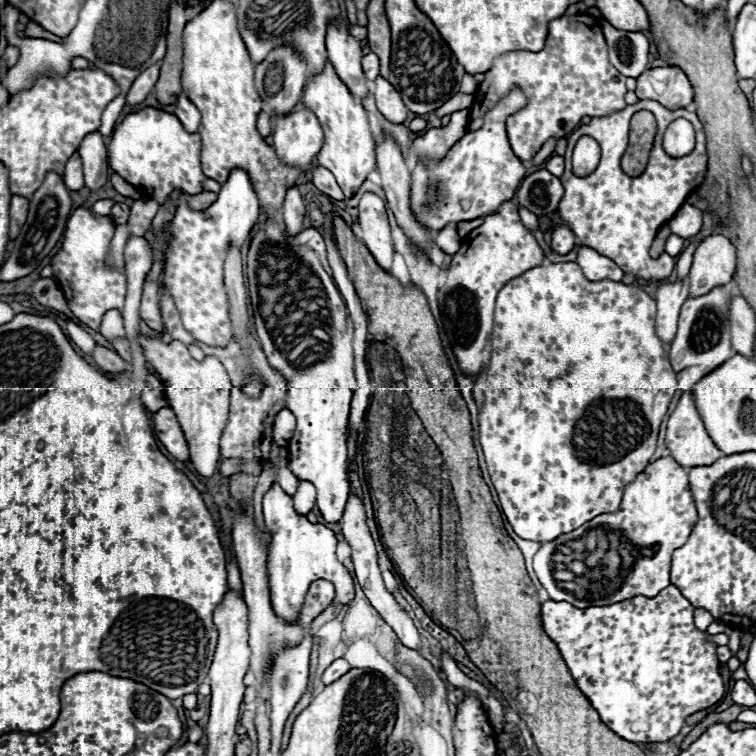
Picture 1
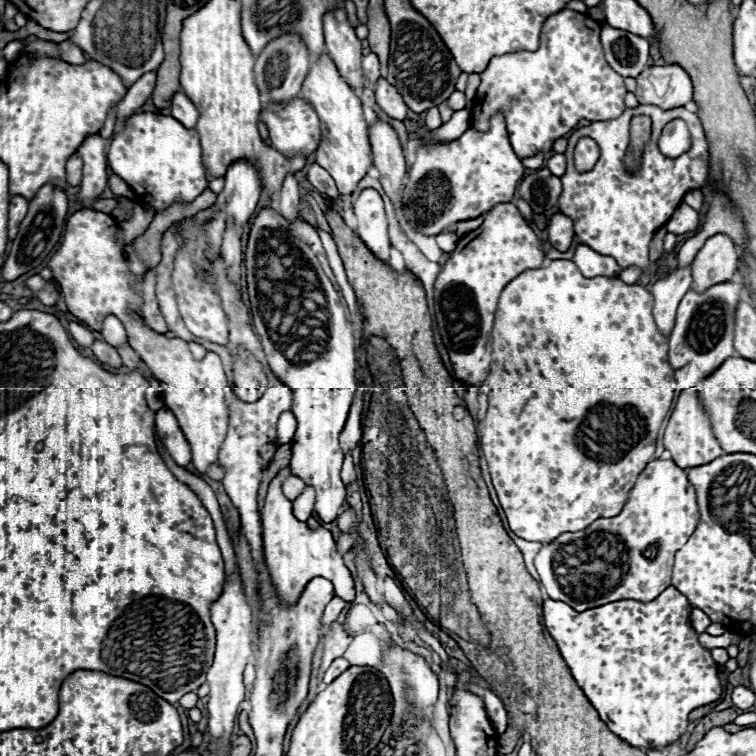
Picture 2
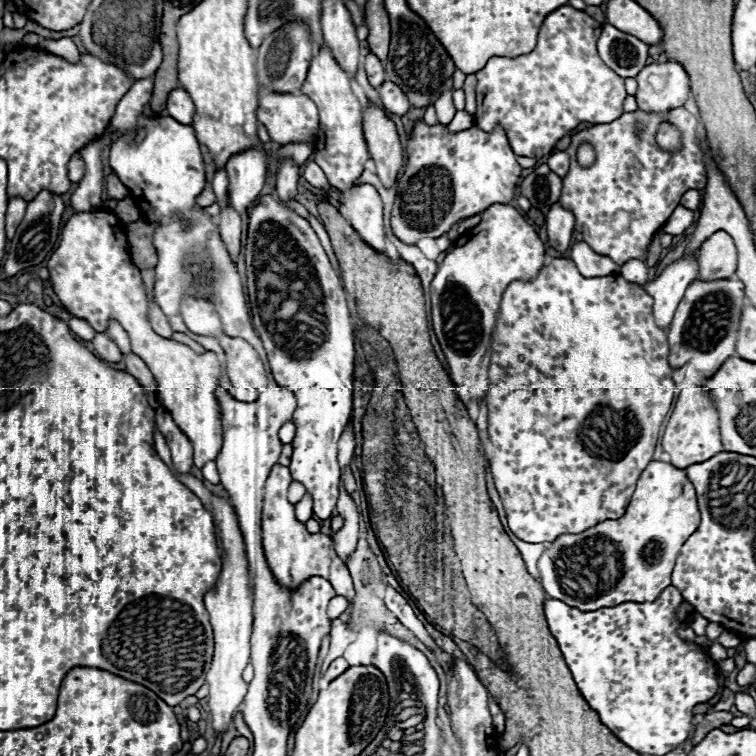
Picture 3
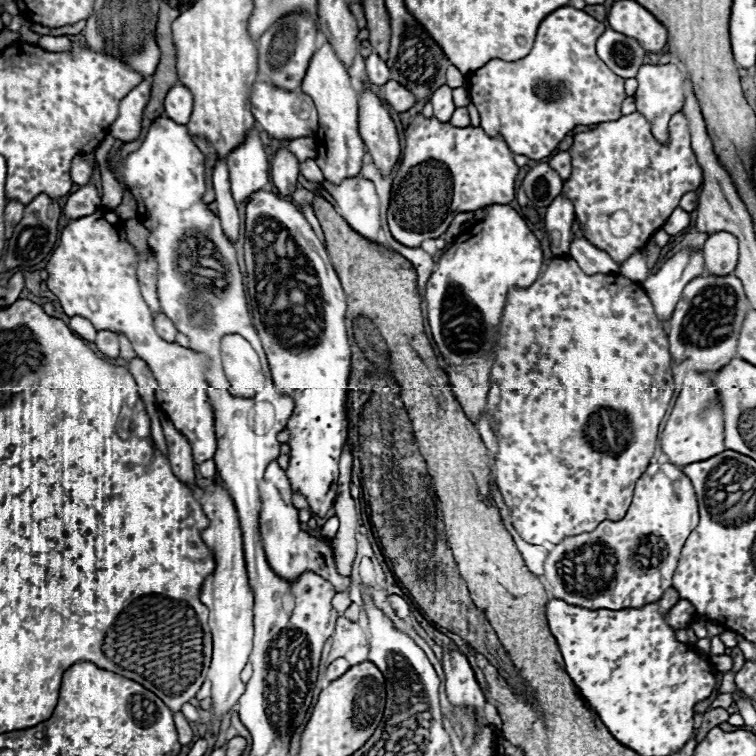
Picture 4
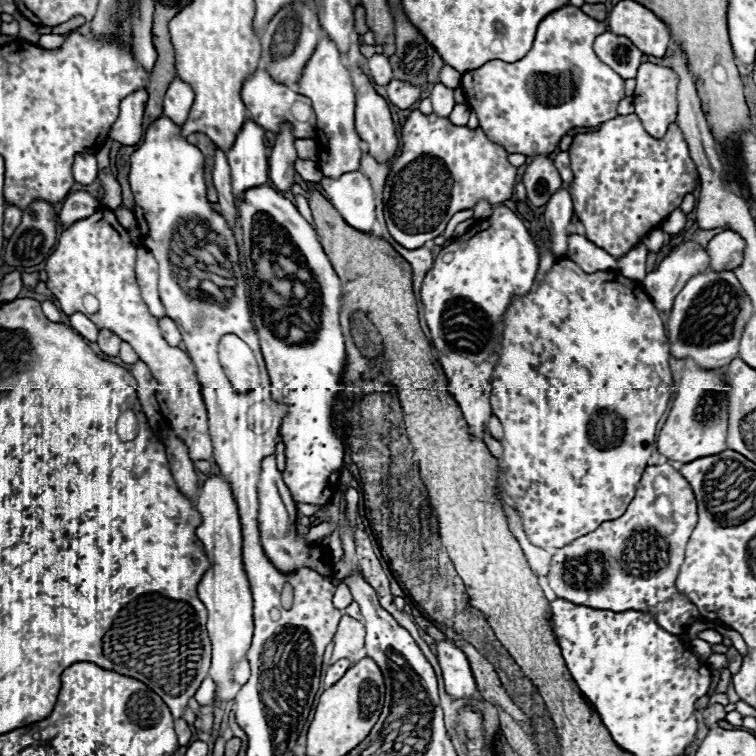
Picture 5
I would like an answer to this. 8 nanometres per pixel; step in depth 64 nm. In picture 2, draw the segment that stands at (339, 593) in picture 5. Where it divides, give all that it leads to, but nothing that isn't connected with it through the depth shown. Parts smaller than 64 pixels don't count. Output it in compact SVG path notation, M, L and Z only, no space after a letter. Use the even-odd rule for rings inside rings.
M332 598L332 602L326 606L326 612L322 616L322 624L332 624L344 606L346 606L346 602L342 598Z

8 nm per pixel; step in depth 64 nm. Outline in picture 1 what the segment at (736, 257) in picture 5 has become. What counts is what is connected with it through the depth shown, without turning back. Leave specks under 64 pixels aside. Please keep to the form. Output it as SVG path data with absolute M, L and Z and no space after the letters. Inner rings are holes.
M722 234L708 236L694 252L690 268L690 296L698 298L716 286L732 280L736 270L736 250Z

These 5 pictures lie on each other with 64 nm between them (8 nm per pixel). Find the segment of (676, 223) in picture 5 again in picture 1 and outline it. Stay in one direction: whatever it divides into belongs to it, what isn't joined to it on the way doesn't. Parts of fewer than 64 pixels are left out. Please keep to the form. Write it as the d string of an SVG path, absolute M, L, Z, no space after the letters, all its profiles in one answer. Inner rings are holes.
M684 204L676 214L674 218L668 222L670 230L674 234L678 234L680 238L688 240L692 236L696 236L702 228L702 210L690 206L690 204Z

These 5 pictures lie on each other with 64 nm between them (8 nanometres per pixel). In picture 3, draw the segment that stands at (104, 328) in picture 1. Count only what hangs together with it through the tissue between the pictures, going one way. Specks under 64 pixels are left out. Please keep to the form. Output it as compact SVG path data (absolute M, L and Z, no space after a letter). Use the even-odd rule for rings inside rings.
M110 320L110 322L108 322L108 328L106 328L106 334L116 342L116 346L122 350L122 354L128 354L128 352L130 352L128 334L126 334L126 330L124 330L118 322Z

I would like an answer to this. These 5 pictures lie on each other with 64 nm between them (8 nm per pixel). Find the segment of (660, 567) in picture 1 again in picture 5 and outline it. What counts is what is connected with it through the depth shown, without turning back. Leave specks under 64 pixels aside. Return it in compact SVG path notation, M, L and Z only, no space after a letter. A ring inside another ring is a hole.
M670 464L648 466L624 516L602 522L592 534L584 534L556 550L550 560L548 582L558 598L572 604L612 612L652 612L664 630L682 634L700 618L694 606L694 620L688 620L688 598L676 594L674 586L680 562L684 562L684 546L696 528L696 522L696 498L688 480ZM648 530L652 530L652 534L660 534L660 538L668 542L668 562L664 562L660 570L652 570L648 578L644 578L644 574L628 574L628 566L624 566L624 550L628 550L628 542L632 542L636 534L648 534Z

